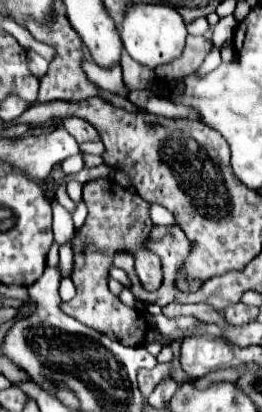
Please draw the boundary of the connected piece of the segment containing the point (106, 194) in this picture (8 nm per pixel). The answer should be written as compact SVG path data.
M97 179L85 183L83 199L87 203L89 215L83 227L77 229L73 239L73 283L77 295L69 303L63 303L61 309L69 317L105 333L107 337L113 337L117 327L125 327L125 329L139 327L145 331L147 329L145 317L139 311L125 307L109 291L107 273L113 263L113 255L117 251L131 251L135 255L135 269L143 287L153 291L161 285L161 263L153 253L149 253L143 247L153 227L153 221L149 217L149 203L145 203L137 193L127 191L125 187L117 185L111 179Z

